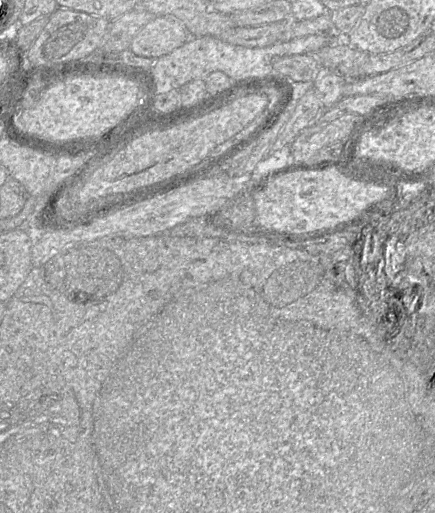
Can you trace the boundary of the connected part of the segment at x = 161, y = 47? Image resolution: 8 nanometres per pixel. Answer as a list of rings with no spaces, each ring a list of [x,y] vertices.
[[[155,16],[133,38],[129,50],[139,57],[158,59],[182,46],[190,38],[186,27],[174,16]]]

